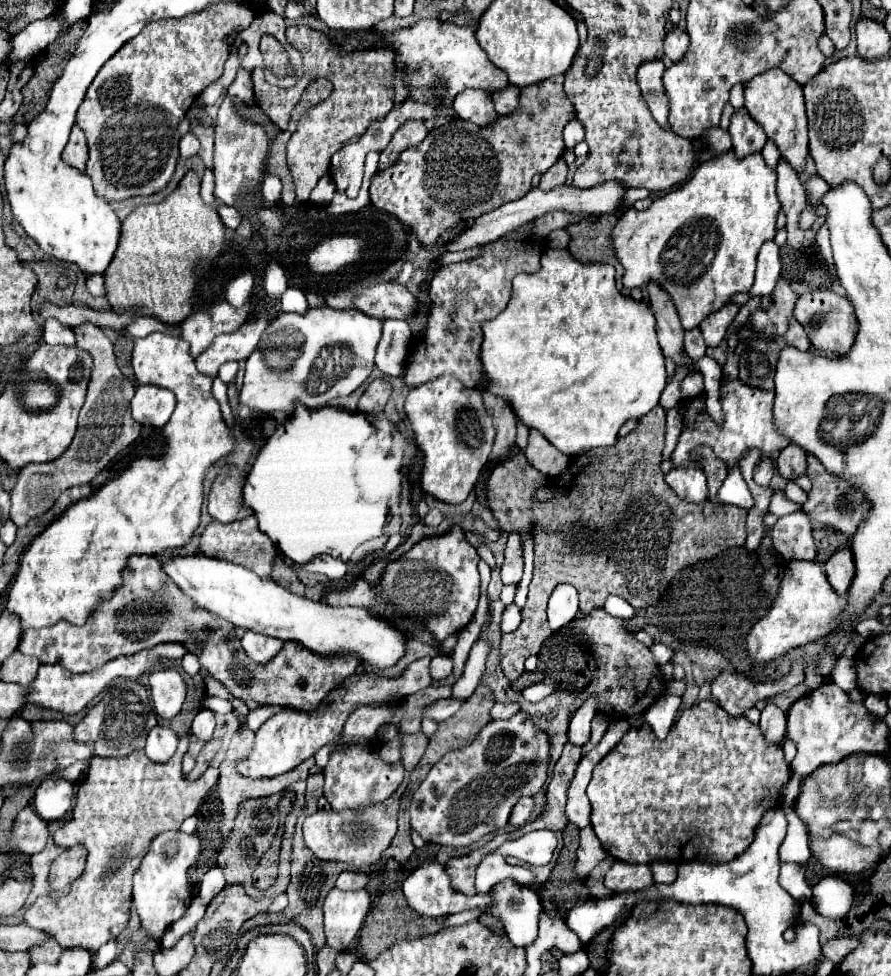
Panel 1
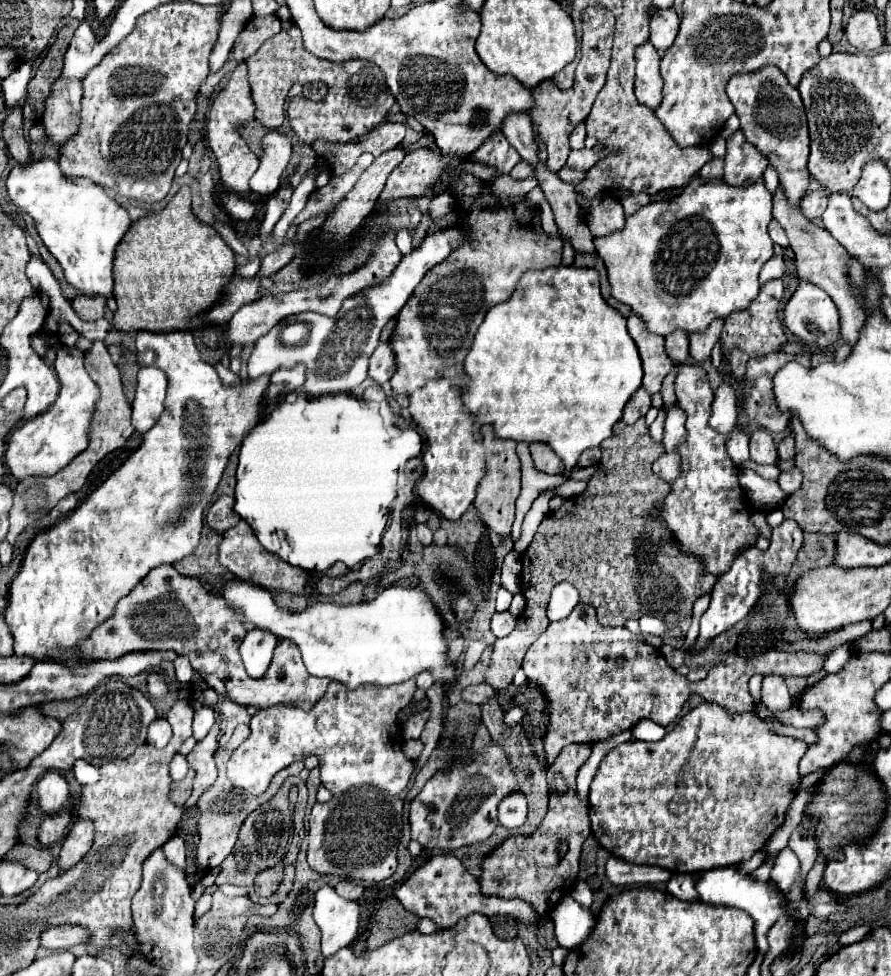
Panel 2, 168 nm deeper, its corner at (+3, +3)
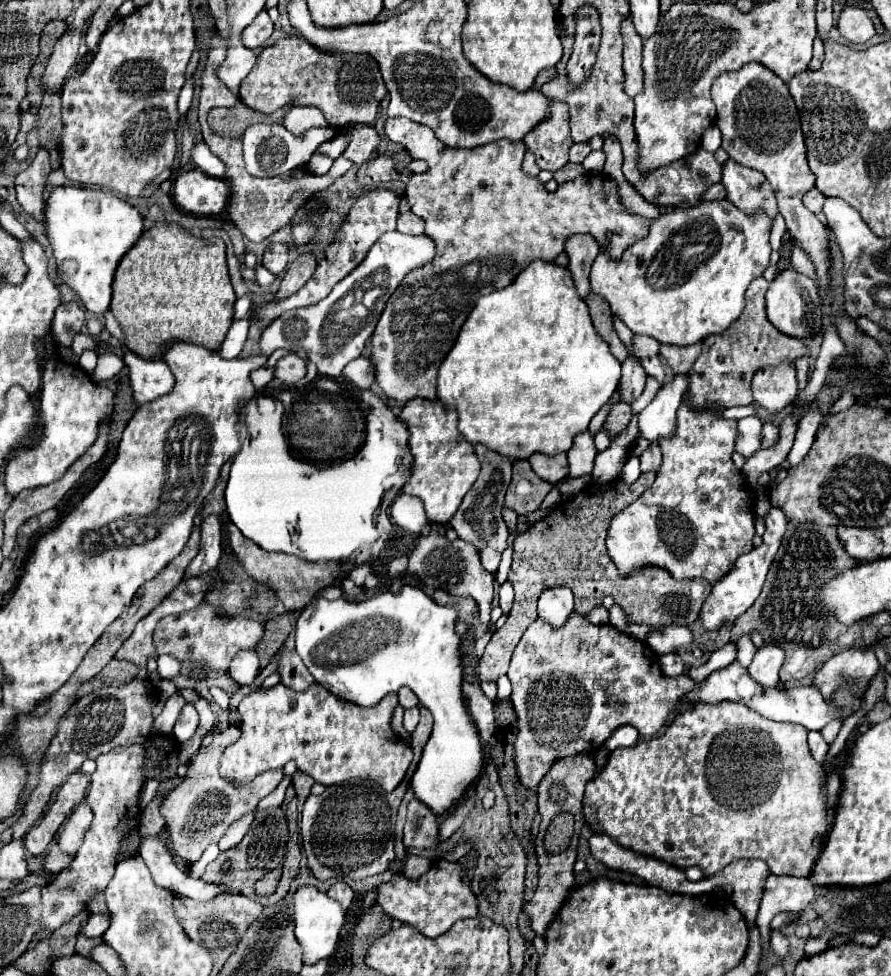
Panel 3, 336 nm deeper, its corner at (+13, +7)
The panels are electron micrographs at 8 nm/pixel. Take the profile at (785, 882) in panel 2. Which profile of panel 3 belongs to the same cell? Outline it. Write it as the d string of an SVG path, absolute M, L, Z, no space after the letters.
M770 873L766 879L760 911L756 917L756 927L760 931L760 945L762 945L762 959L768 955L768 941L770 941L770 921L774 915L782 911L800 913L814 897L814 885L808 877L794 877L794 875L774 875Z

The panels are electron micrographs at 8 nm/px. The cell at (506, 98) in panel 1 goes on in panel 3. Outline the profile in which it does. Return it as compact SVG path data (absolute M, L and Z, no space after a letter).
M570 235L570 239L566 241L566 253L570 257L568 267L574 275L574 283L580 297L586 297L586 293L590 291L588 277L598 251L600 251L600 245L592 235Z

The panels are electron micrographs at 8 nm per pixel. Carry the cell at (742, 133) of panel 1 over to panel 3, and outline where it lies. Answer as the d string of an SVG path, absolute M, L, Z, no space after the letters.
M730 159L722 165L722 185L726 197L744 213L754 213L756 209L766 211L768 217L778 213L774 191L760 171L742 167Z

